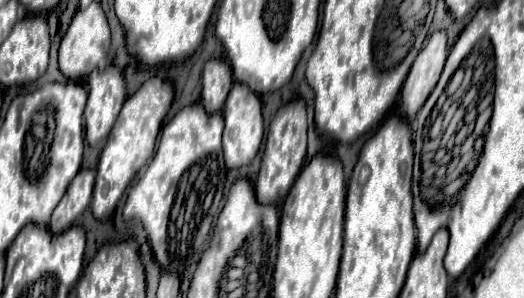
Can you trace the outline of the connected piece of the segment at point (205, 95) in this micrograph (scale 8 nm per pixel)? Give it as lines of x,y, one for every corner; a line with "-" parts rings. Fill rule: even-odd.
208,59
202,71
202,103
208,113
216,113
224,105
224,97
232,87
232,69
222,59

